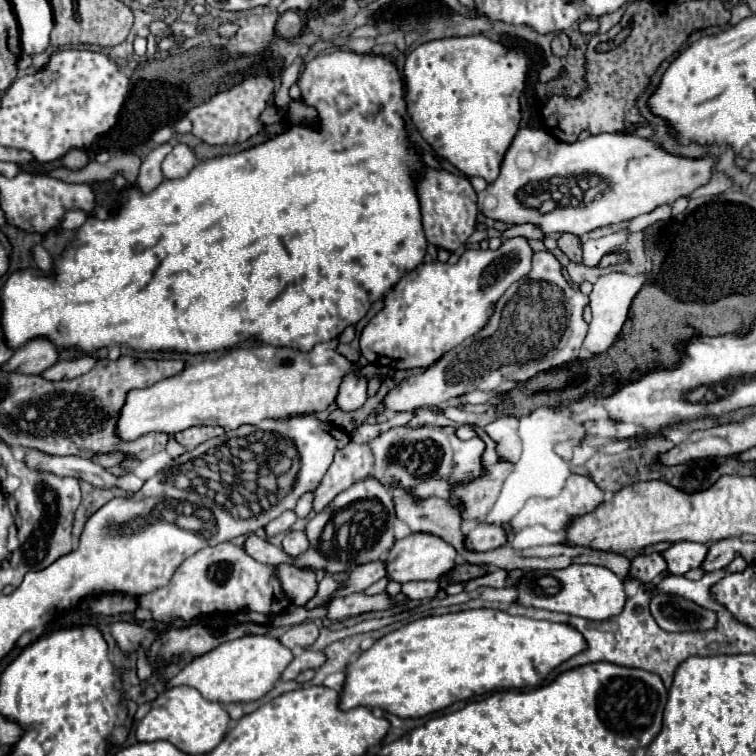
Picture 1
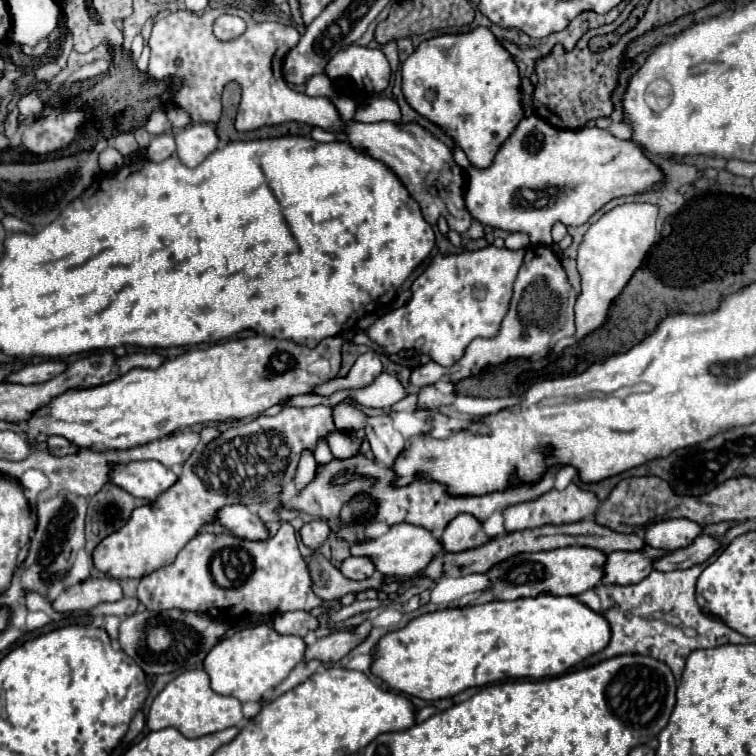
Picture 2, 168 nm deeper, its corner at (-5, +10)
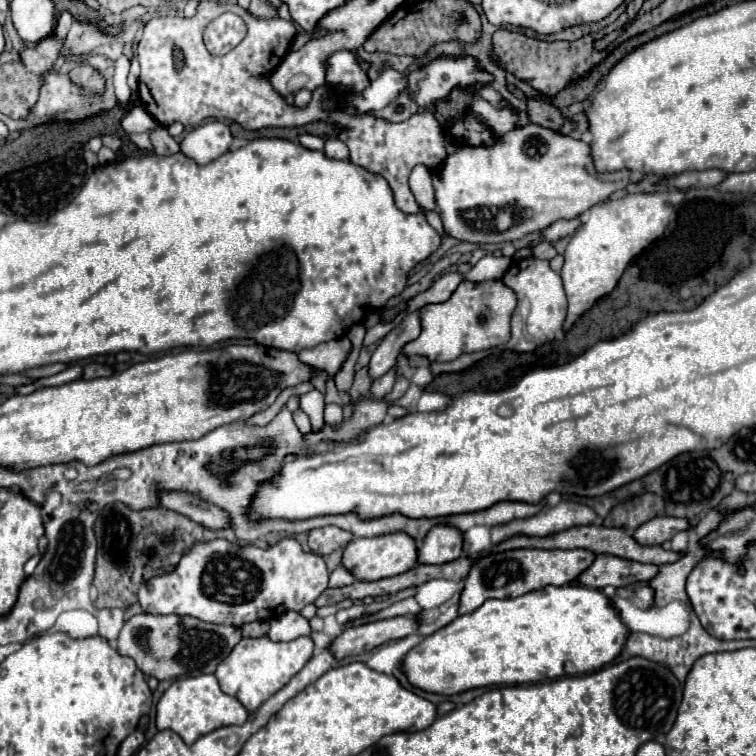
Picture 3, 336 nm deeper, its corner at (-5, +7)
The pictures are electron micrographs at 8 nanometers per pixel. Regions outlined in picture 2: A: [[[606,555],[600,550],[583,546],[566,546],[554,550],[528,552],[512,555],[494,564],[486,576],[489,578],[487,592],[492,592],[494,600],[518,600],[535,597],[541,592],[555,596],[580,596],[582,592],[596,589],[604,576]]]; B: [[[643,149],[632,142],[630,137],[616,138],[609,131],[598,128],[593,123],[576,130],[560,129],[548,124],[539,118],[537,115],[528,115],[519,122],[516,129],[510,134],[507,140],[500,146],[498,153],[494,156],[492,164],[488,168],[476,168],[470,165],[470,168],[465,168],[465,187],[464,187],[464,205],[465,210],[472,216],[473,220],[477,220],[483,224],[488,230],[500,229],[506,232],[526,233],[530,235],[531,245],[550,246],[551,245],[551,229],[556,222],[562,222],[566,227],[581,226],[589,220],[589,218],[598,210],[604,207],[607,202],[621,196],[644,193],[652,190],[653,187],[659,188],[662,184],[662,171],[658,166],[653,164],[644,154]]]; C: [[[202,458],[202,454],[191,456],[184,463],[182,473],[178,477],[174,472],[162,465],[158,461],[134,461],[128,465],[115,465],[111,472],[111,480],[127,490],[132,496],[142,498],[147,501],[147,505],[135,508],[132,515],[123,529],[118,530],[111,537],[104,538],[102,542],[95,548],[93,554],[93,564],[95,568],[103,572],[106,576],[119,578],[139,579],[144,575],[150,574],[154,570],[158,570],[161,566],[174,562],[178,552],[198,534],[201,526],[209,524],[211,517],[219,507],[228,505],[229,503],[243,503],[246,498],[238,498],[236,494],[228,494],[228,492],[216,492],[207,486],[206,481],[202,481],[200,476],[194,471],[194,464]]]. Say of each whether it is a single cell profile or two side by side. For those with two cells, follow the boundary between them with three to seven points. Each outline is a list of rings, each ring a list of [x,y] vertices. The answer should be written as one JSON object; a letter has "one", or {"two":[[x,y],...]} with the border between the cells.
{"A":"one","B":"one","C":{"two":[[179,477],[165,492],[147,503]]}}

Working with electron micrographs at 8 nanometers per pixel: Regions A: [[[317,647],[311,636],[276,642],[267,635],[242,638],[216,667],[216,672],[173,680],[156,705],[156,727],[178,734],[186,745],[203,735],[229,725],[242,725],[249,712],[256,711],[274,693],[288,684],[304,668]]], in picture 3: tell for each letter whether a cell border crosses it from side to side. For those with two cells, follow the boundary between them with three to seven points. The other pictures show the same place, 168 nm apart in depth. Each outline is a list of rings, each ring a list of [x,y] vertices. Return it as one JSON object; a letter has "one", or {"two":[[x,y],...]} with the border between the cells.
{"A":{"two":[[213,674],[219,688],[234,696],[249,711]]}}

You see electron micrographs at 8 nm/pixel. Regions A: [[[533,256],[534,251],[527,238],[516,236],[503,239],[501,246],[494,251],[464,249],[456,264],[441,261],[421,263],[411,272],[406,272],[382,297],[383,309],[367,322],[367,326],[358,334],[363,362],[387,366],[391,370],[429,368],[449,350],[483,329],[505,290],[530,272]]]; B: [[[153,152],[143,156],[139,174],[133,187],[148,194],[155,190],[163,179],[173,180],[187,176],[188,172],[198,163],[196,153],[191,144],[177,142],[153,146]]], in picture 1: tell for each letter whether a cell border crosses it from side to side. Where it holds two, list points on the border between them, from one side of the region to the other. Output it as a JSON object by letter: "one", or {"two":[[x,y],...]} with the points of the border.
{"A":"one","B":{"two":[[173,143],[171,150],[160,163],[160,170],[164,178]]}}

